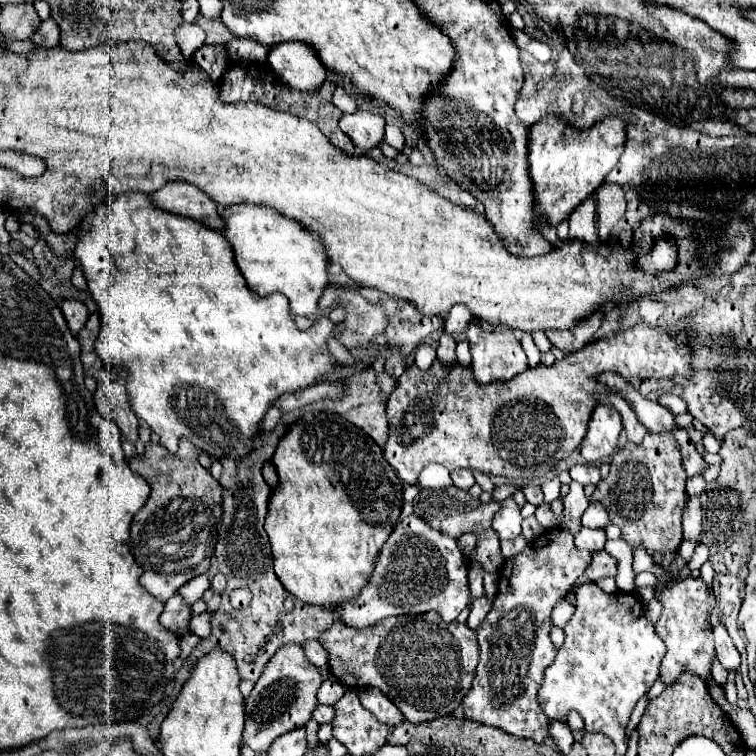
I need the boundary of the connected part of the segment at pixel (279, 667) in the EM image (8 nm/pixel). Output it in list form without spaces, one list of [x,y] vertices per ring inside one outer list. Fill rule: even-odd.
[[[284,645],[268,661],[264,673],[254,685],[250,697],[246,699],[246,729],[244,743],[258,753],[264,753],[272,741],[288,731],[304,727],[312,719],[312,711],[318,705],[316,691],[322,683],[320,671],[306,659],[300,645]]]

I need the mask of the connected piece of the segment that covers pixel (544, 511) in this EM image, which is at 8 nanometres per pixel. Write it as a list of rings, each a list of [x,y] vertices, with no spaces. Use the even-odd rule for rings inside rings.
[[[542,503],[542,505],[536,507],[536,519],[544,529],[554,529],[556,527],[556,517],[554,517],[548,503]]]

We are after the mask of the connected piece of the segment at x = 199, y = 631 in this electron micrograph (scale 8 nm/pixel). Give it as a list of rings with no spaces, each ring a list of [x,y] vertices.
[[[210,611],[192,617],[188,623],[188,629],[190,629],[190,633],[194,633],[198,637],[208,637],[210,635]]]

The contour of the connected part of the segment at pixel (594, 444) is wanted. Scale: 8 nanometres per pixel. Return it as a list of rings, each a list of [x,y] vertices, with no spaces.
[[[596,405],[588,421],[588,431],[580,443],[580,455],[586,463],[596,463],[610,457],[618,447],[618,437],[622,431],[620,413],[610,405]]]

